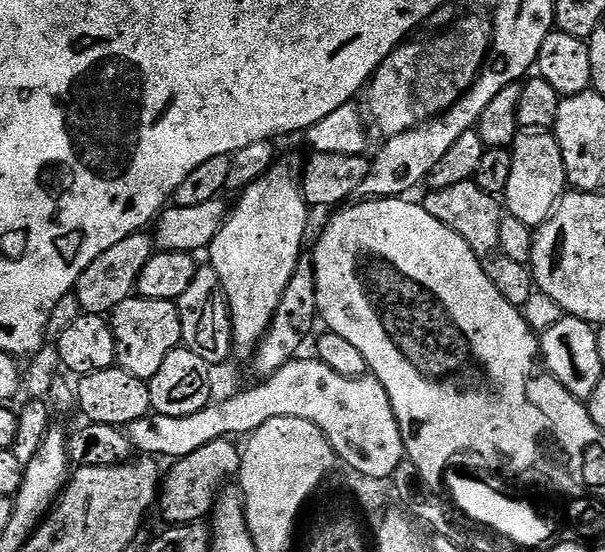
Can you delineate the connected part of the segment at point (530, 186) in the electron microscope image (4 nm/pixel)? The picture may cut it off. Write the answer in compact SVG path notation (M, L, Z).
M522 132L514 139L510 155L512 173L508 176L508 188L504 195L505 209L523 224L540 227L548 221L568 190L560 144L550 132Z

